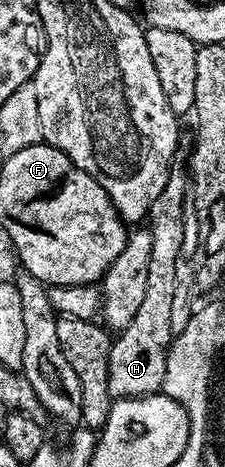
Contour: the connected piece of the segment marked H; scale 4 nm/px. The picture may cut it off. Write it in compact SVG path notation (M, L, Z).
M181 165L170 167L164 192L152 200L148 229L152 236L152 257L148 260L148 288L132 324L113 339L108 360L108 392L111 399L131 400L145 394L154 396L161 391L166 375L166 354L172 335L168 328L172 309L172 292L176 292L176 260L184 240L184 212L188 209L188 174Z

